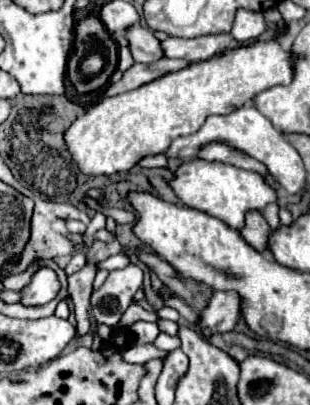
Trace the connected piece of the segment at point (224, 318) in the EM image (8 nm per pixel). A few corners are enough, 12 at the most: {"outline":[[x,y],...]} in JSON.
{"outline":[[215,292],[199,312],[203,336],[229,332],[241,318],[241,296]]}

